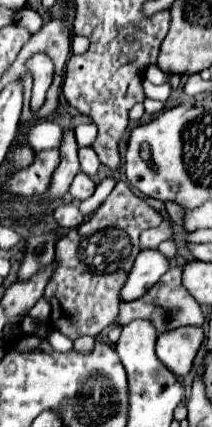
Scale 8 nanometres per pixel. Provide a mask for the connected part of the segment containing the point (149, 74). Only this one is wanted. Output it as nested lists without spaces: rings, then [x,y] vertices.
[[[150,65],[145,73],[145,79],[150,80],[152,83],[164,83],[170,81],[172,89],[178,89],[180,85],[180,77],[176,74],[164,73],[157,65]]]

